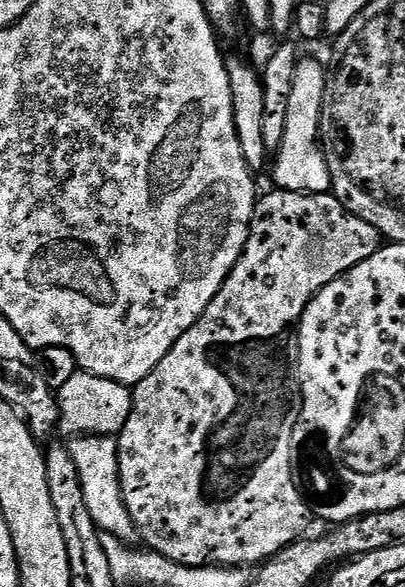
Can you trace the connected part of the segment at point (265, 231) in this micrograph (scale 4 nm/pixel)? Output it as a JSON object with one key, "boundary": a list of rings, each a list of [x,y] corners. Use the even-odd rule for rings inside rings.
{"boundary":[[[278,187],[272,188],[272,193],[267,193],[258,198],[255,203],[255,214],[251,220],[251,230],[247,236],[247,242],[243,248],[243,254],[239,256],[238,263],[233,267],[233,271],[225,279],[225,283],[217,291],[217,295],[209,303],[209,307],[205,307],[205,311],[197,319],[197,323],[193,323],[193,327],[189,327],[189,331],[185,331],[185,335],[181,335],[181,339],[177,339],[177,343],[173,343],[171,350],[165,355],[165,359],[161,359],[161,363],[157,363],[157,367],[153,367],[153,371],[149,375],[145,375],[145,379],[141,379],[139,384],[134,386],[131,395],[131,414],[125,423],[125,427],[117,434],[119,443],[119,471],[120,471],[120,489],[123,491],[123,499],[126,507],[128,507],[129,515],[132,516],[132,522],[136,527],[142,526],[143,509],[147,513],[152,513],[159,521],[164,521],[171,529],[143,529],[138,530],[138,538],[142,544],[146,546],[150,552],[175,561],[178,565],[188,567],[252,567],[258,566],[260,563],[270,561],[276,557],[281,550],[289,547],[294,541],[300,540],[304,536],[303,533],[307,529],[307,524],[313,521],[312,514],[307,508],[307,500],[303,494],[299,492],[298,485],[295,484],[295,471],[291,463],[291,448],[293,447],[293,431],[295,424],[299,422],[299,321],[303,317],[305,307],[311,300],[315,298],[329,283],[333,283],[333,279],[337,279],[342,273],[347,273],[353,267],[357,267],[357,263],[361,263],[365,259],[369,259],[375,252],[381,248],[381,235],[377,231],[377,227],[373,227],[365,219],[361,219],[357,215],[353,215],[347,208],[340,203],[334,192],[329,193],[294,193],[293,191],[285,191]]]}

